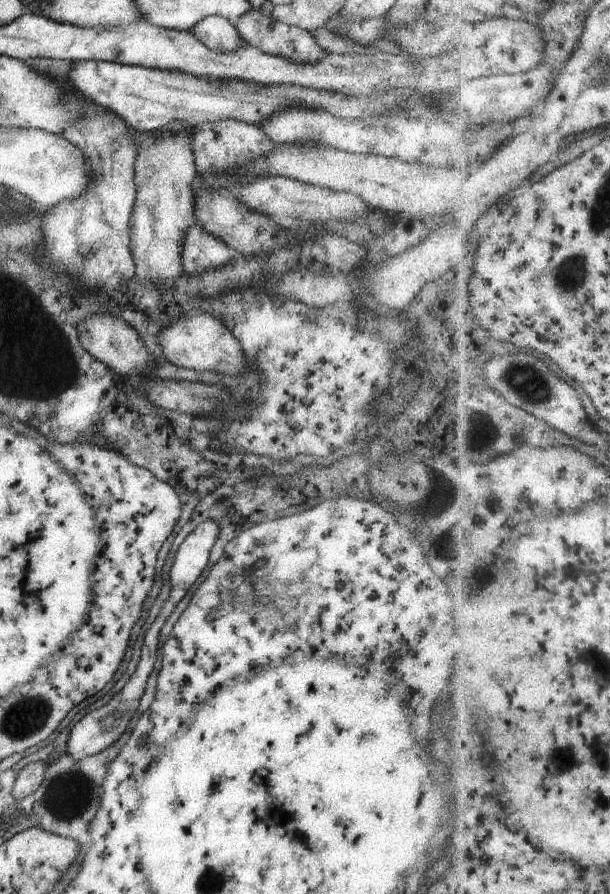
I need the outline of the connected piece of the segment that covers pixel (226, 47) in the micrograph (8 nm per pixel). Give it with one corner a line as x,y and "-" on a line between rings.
207,15
197,21
189,32
203,46
220,53
230,53
240,47
238,32
233,21
219,15

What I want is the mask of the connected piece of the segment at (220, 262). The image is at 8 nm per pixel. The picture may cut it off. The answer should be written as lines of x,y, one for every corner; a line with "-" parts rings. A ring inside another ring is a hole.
194,220
194,224
186,230
182,245
182,270
184,276
189,277
196,272
199,277
200,272
215,270
224,267
235,261
238,254
235,249
224,245
220,240
214,239
208,232
205,232

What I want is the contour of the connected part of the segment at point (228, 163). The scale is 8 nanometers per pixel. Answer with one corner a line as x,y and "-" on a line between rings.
223,119
214,123
199,123
194,126
192,138
194,165
199,175
205,175
207,170
217,169
229,173
251,158
267,155
274,147
274,142
268,139
261,129
232,119

